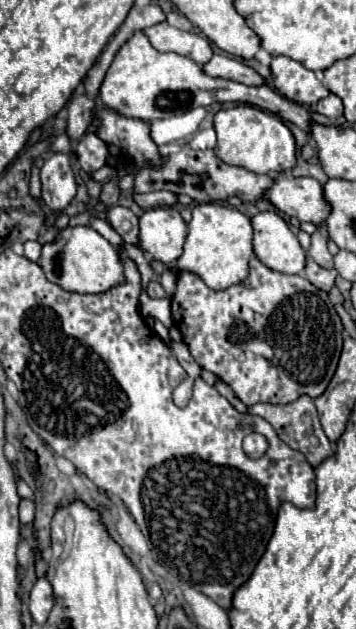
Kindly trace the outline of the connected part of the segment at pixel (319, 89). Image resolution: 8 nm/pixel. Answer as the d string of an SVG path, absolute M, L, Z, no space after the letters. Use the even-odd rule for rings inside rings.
M273 57L271 75L277 91L299 103L299 105L317 105L317 101L329 95L329 89L317 79L313 71L289 57Z

